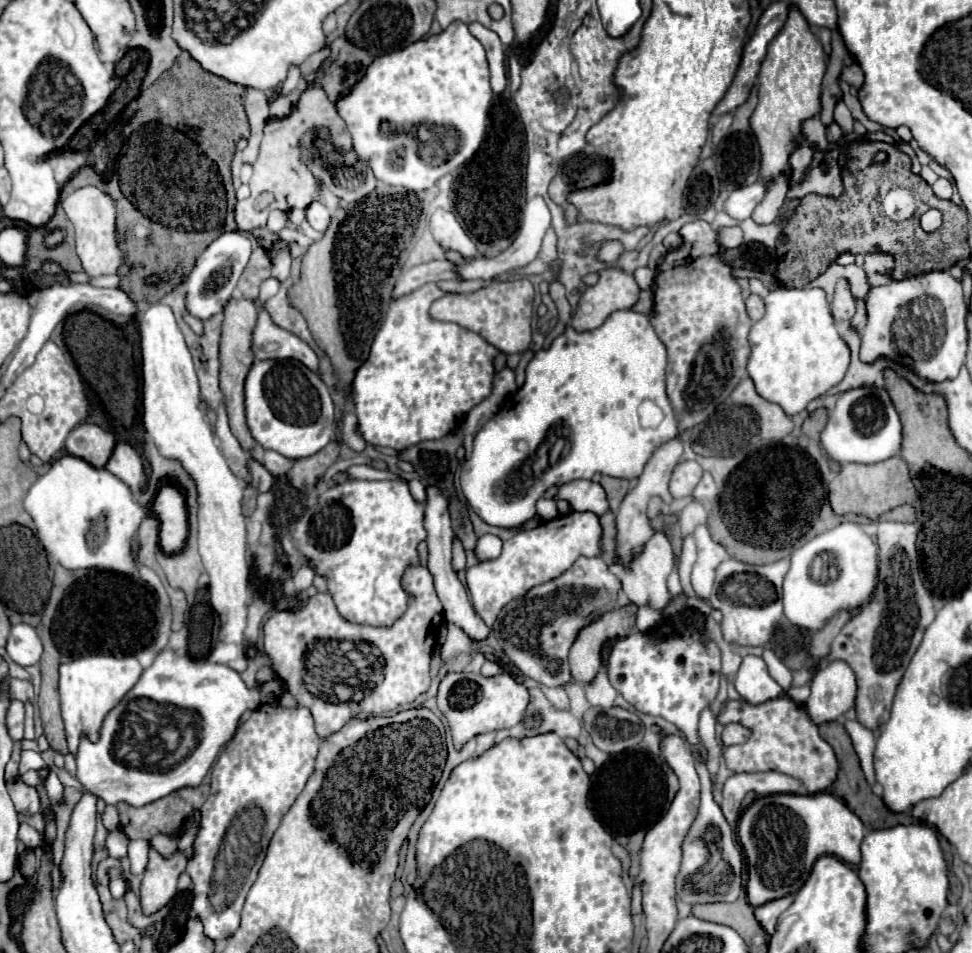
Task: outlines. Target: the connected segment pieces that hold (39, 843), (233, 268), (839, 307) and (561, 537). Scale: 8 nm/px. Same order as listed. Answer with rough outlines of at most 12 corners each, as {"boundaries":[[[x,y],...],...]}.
{"boundaries":[[[21,822],[19,840],[27,848],[45,848],[43,834]],[[225,232],[197,258],[185,308],[209,320],[231,298],[251,256]],[[847,278],[837,280],[831,314],[835,320],[851,320],[855,298]],[[595,512],[521,530],[467,570],[487,626],[513,598],[603,556]]]}

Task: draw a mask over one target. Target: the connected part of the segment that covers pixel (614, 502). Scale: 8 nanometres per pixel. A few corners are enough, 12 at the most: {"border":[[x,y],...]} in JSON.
{"border":[[601,476],[611,510],[617,512],[629,492],[629,480]]}

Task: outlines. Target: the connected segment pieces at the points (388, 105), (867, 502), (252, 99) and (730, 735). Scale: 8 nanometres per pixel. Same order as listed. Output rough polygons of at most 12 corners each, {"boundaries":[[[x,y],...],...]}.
{"boundaries":[[[467,24],[375,58],[337,102],[377,180],[475,156],[493,90]],[[901,456],[847,464],[829,484],[837,514],[877,520],[917,502]],[[247,88],[243,106],[251,124],[247,162],[255,162],[269,120],[269,96]],[[727,724],[723,744],[743,744],[751,730],[741,724]]]}

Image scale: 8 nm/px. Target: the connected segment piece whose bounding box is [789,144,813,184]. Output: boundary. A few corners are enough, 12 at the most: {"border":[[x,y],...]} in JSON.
{"border":[[807,144],[793,152],[791,184],[799,184],[811,164],[813,148]]}

